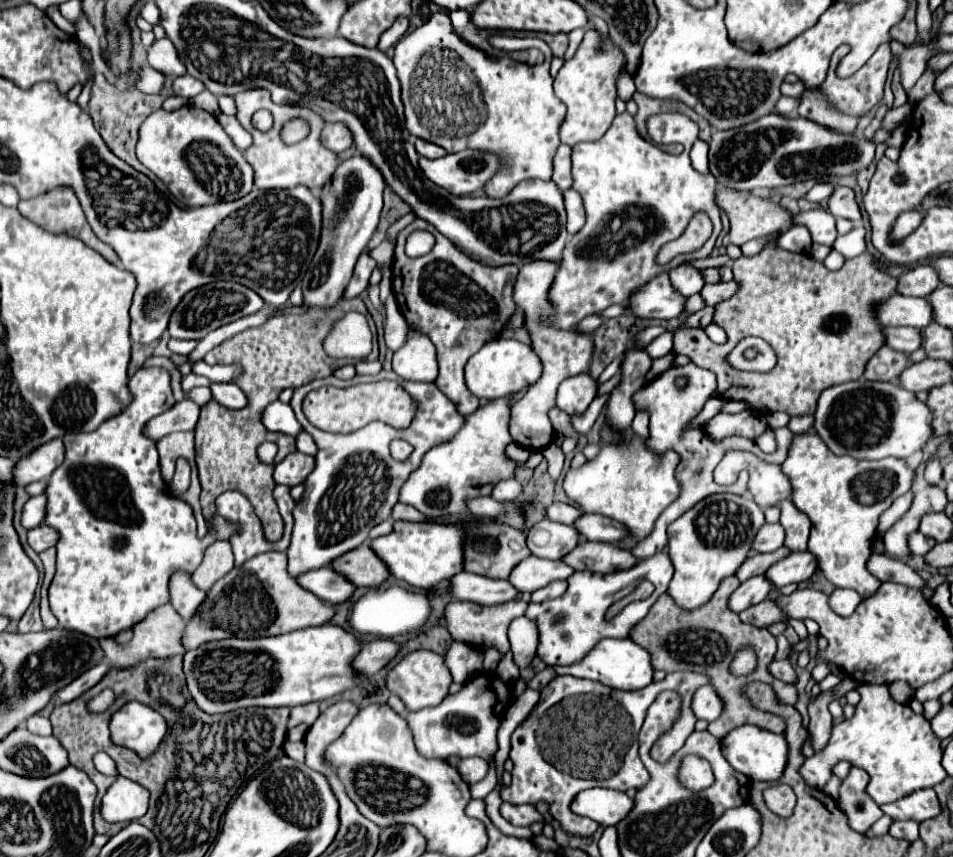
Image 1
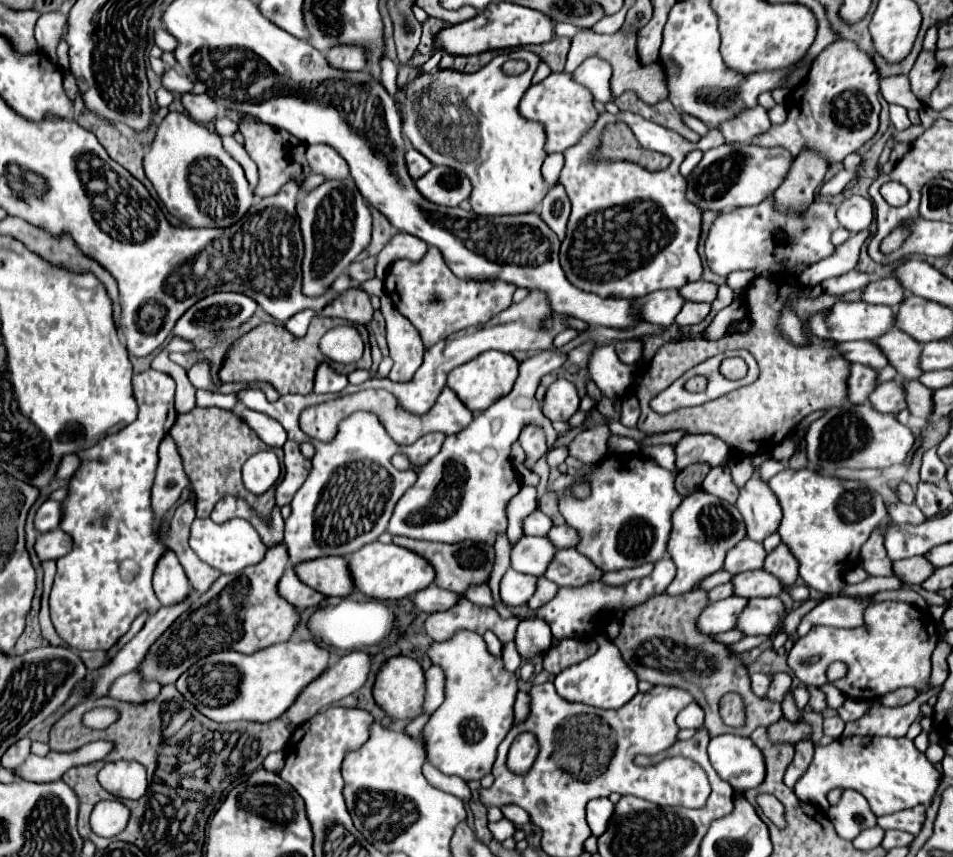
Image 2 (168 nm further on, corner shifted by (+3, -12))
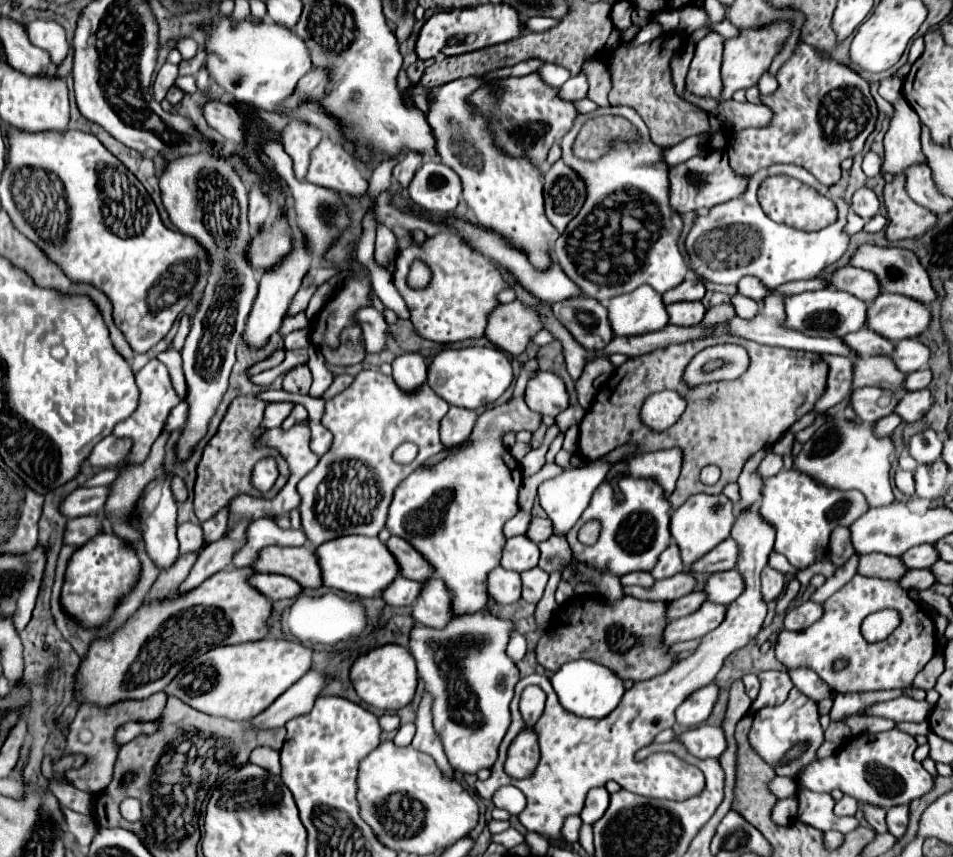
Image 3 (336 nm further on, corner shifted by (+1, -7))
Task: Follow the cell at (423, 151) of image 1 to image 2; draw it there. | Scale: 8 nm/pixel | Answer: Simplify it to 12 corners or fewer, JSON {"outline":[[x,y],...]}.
{"outline":[[416,149],[406,151],[412,179],[432,169],[432,163]]}

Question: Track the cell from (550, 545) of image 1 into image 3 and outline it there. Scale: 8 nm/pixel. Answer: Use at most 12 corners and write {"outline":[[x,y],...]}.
{"outline":[[508,538],[500,566],[518,572],[538,566],[538,544]]}

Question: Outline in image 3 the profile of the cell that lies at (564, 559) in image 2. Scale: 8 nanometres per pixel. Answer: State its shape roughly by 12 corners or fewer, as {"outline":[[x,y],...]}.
{"outline":[[566,538],[540,542],[540,568],[562,572],[574,560]]}

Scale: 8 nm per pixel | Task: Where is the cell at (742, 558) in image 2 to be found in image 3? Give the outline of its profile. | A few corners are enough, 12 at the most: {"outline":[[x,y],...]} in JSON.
{"outline":[[726,538],[692,572],[722,572],[738,564],[738,544]]}

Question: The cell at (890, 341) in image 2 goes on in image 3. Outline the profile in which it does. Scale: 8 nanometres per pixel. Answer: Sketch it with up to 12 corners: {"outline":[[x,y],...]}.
{"outline":[[870,328],[846,334],[860,356],[892,356],[896,344]]}

